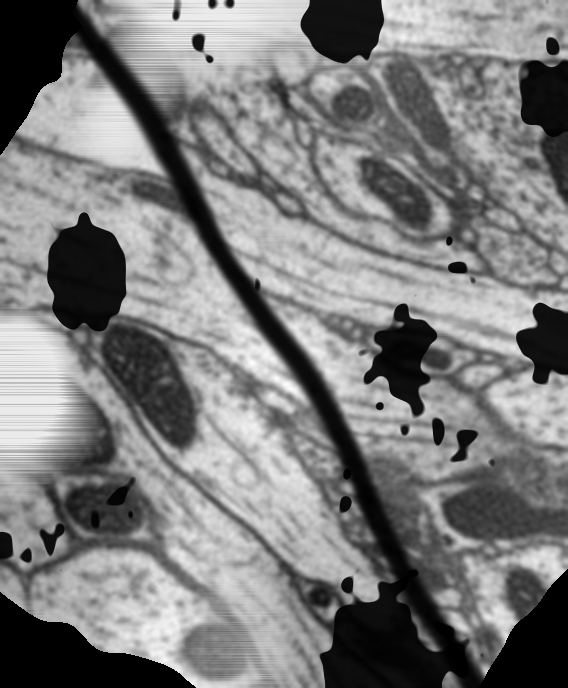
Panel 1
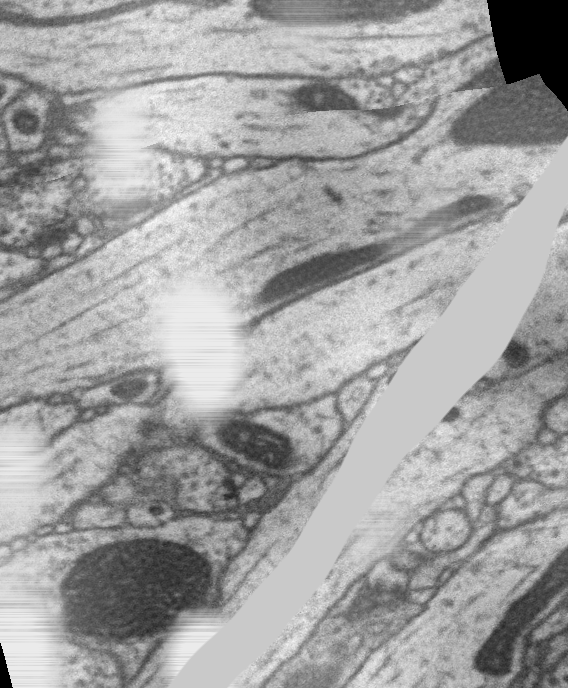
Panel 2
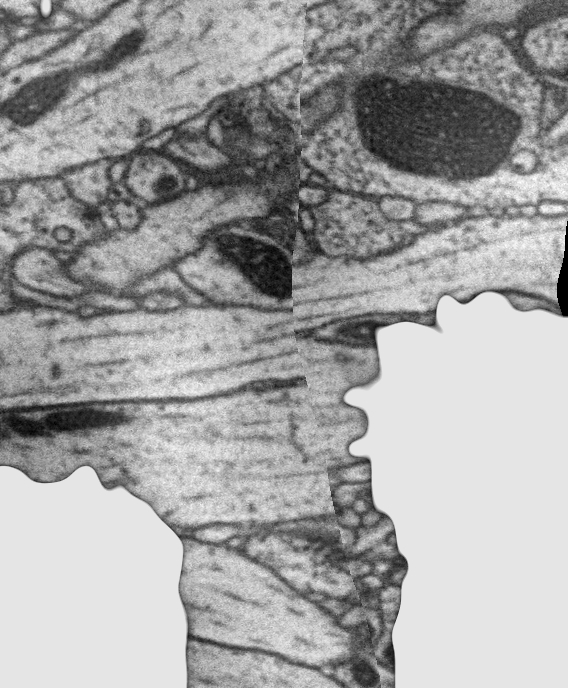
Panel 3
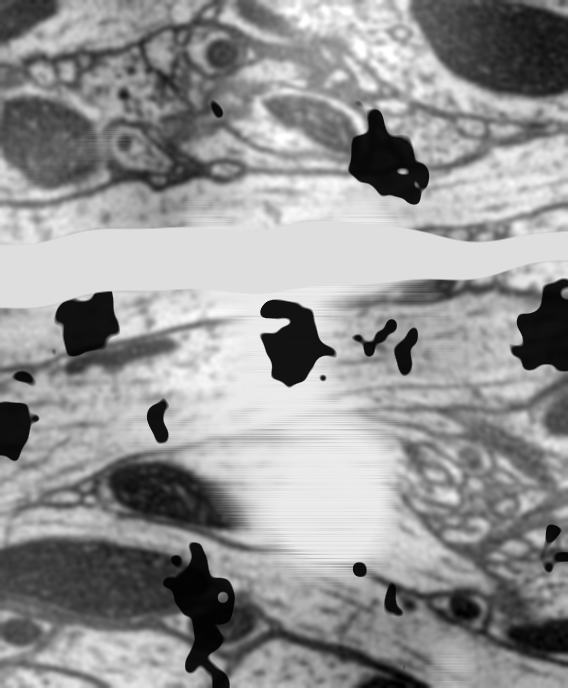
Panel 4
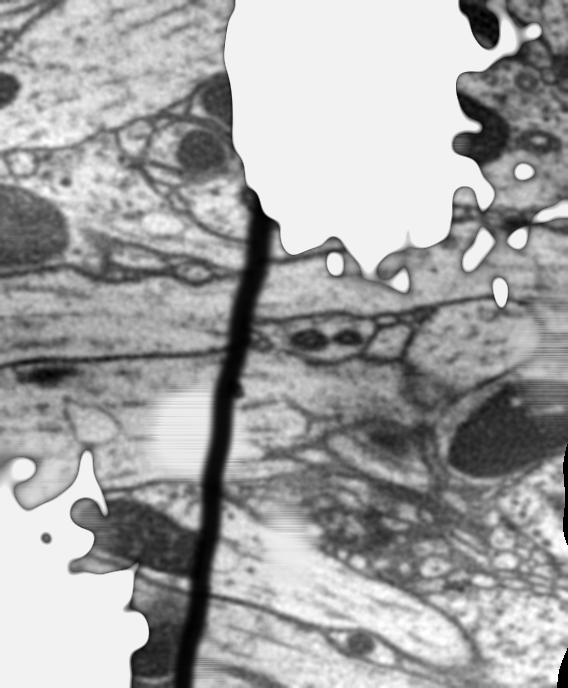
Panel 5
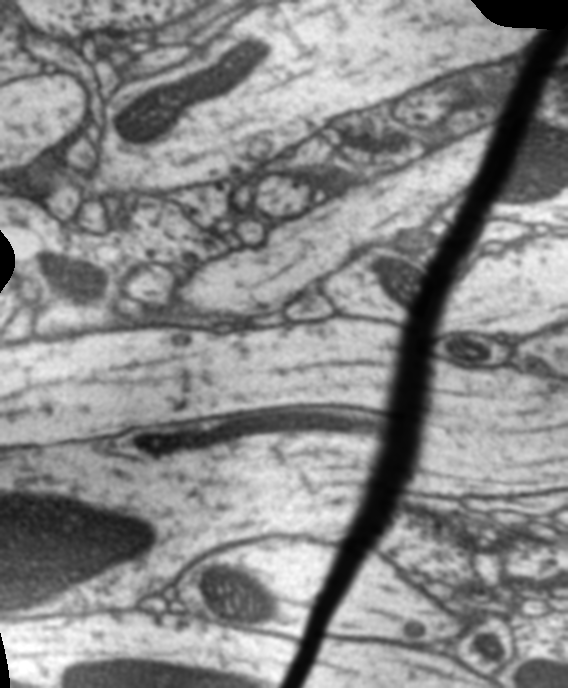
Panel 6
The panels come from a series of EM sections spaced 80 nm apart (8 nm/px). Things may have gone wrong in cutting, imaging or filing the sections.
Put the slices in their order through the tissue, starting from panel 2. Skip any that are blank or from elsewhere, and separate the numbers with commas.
2, 6, 3, 4, 1, 5

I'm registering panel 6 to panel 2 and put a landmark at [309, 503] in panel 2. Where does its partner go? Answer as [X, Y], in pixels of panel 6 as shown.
[383, 222]

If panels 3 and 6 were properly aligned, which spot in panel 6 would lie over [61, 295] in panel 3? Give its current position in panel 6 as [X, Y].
[189, 314]

